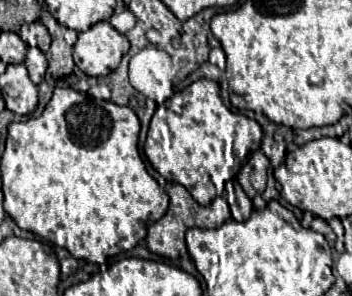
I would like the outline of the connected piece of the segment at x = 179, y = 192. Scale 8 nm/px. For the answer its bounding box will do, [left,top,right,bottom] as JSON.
[147,183,231,259]

